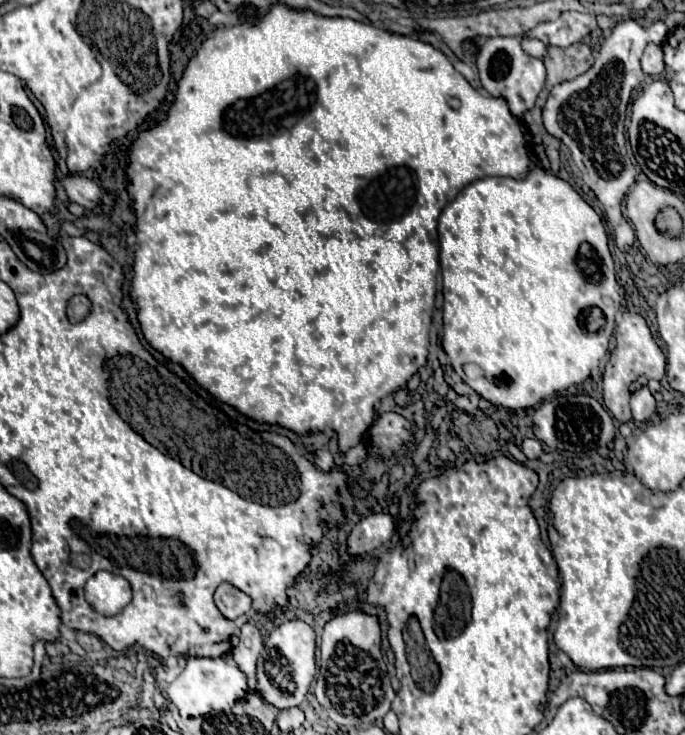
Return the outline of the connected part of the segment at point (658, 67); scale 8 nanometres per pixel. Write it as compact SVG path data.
M649 44L649 46L645 48L645 52L643 52L641 66L643 66L643 72L649 74L649 76L659 76L659 74L663 74L665 62L663 62L663 50L661 50L661 46Z

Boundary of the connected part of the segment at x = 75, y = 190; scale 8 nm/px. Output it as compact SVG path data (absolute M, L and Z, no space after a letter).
M67 176L67 178L63 178L63 186L65 186L65 192L71 198L71 202L77 202L79 206L83 206L87 210L93 210L97 204L101 204L99 186L87 178Z

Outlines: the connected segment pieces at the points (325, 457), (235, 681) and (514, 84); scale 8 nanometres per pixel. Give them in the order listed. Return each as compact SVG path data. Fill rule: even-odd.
M317 450L313 462L315 462L315 466L321 468L323 472L329 472L329 470L335 466L335 462L333 462L333 454L331 454L329 450Z
M189 658L185 670L167 688L167 694L183 718L221 712L231 714L235 702L247 694L247 678L237 668L237 664L223 658Z
M515 36L507 38L487 38L477 54L477 70L483 88L491 96L503 96L509 102L511 114L521 118L533 108L539 92L545 86L545 66L541 60L527 56L521 50L521 40Z

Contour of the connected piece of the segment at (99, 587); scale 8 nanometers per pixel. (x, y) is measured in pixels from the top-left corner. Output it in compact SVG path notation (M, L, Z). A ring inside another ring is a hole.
M104 570L97 572L87 581L84 592L87 602L103 614L120 612L131 600L129 582L117 574ZM97 576L103 576L99 578L99 584Z

